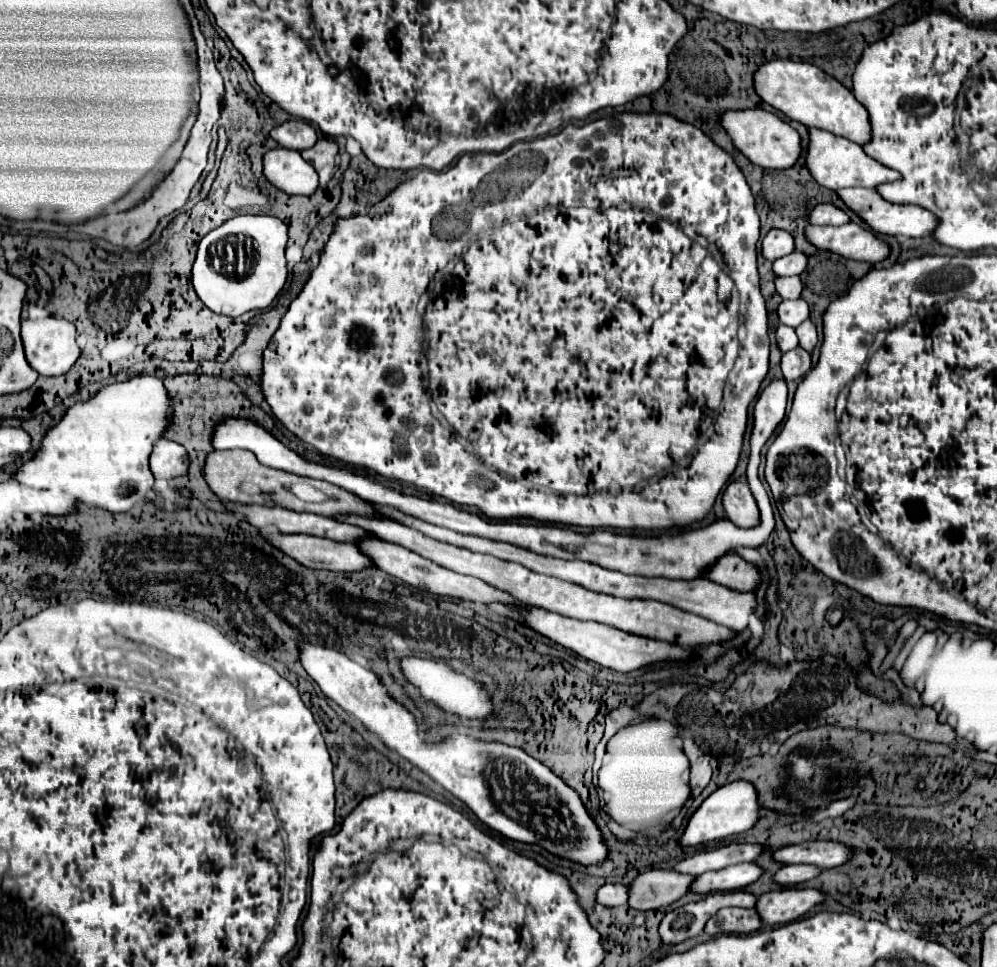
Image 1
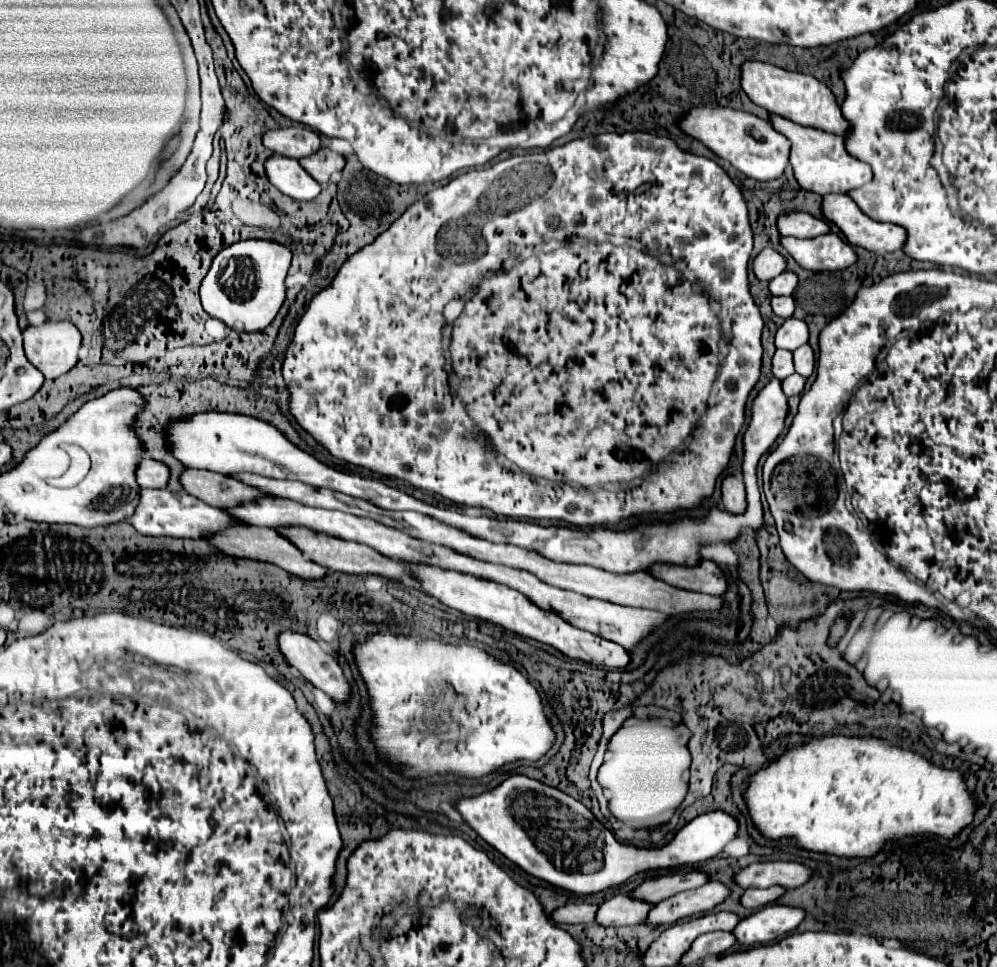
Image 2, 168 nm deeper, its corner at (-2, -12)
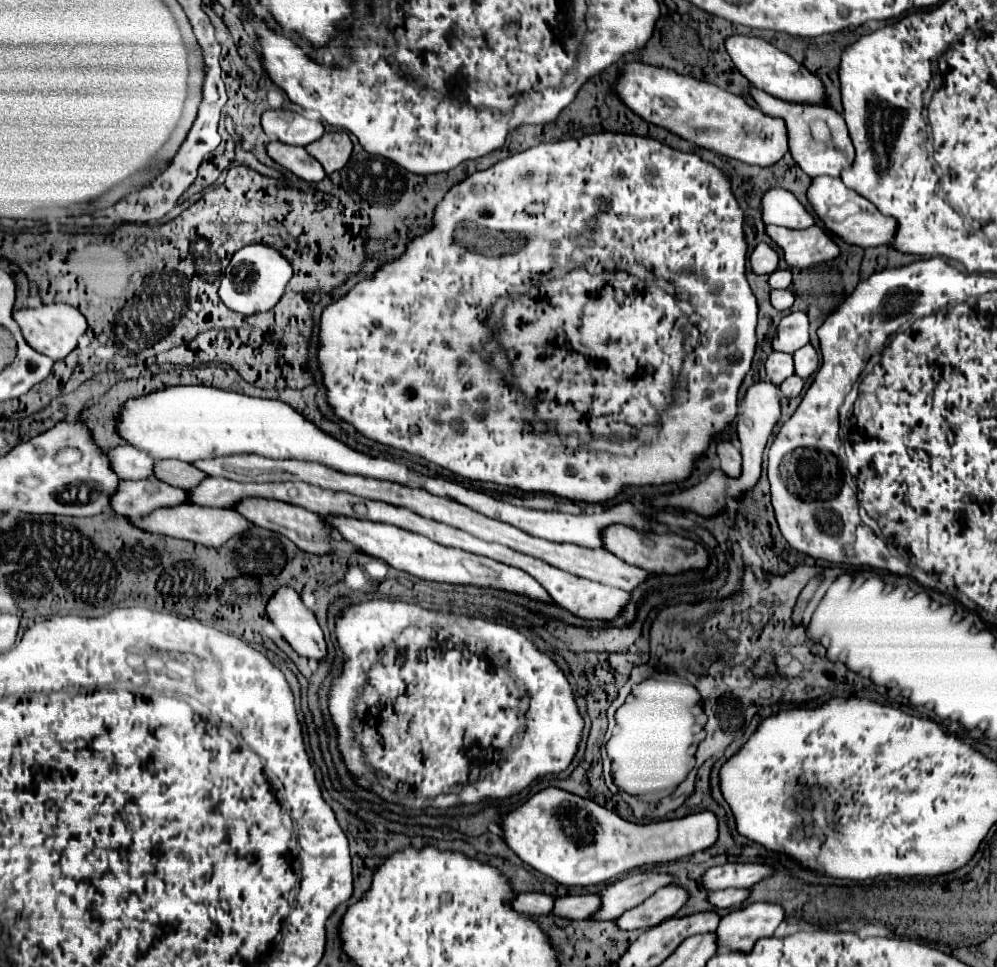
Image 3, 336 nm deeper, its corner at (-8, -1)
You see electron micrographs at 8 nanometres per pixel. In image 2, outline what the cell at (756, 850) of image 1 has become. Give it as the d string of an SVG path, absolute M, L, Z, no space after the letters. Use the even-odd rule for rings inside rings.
M689 871L689 873L673 873L673 875L661 875L653 879L645 879L641 885L637 885L629 897L637 901L645 901L651 905L657 905L659 901L665 901L681 891L701 887L707 883L709 877L701 871Z

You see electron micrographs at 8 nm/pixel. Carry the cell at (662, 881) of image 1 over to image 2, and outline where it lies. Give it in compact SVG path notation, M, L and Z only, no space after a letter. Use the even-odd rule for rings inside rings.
M615 895L599 905L595 913L595 923L605 927L619 925L639 925L645 921L645 913L649 913L653 905L645 905L641 901L629 901L627 895Z

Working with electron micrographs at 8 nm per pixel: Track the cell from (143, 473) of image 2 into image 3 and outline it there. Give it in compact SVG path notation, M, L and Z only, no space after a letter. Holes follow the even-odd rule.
M117 446L109 452L113 470L123 480L145 480L151 478L151 470L155 468L155 460L143 450L135 450L133 446Z

